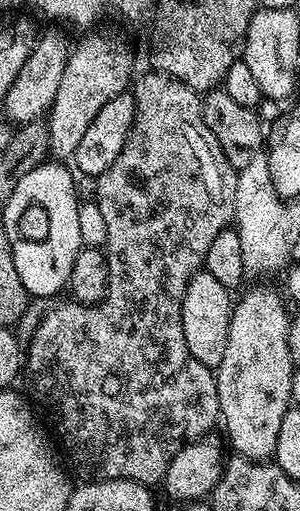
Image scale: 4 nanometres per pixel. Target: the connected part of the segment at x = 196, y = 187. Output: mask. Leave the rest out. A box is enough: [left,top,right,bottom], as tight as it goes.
[25,67,233,487]

